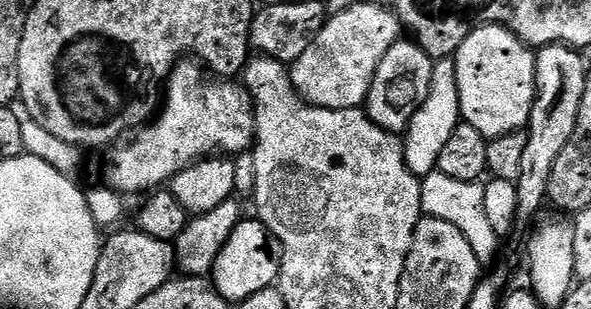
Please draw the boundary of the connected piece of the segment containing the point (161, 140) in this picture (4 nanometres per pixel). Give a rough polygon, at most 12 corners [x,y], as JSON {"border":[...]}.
{"border":[[178,62],[154,121],[110,151],[123,196],[254,147],[238,81]]}

